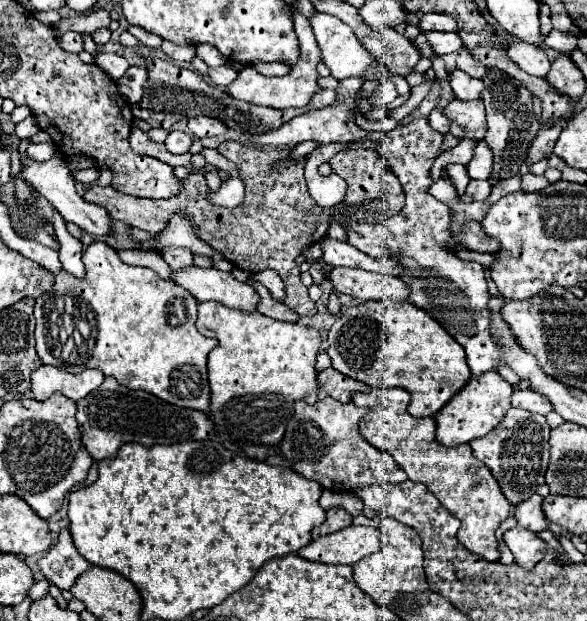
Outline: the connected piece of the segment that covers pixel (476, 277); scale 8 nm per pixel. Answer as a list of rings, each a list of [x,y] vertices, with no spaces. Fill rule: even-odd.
[[[410,118],[408,122],[386,132],[378,142],[378,154],[386,160],[390,172],[398,176],[404,194],[406,206],[400,214],[378,224],[344,224],[348,230],[348,244],[360,252],[376,258],[392,256],[396,258],[406,274],[400,276],[410,286],[410,302],[426,310],[434,320],[438,320],[466,350],[468,366],[472,376],[482,376],[490,370],[504,366],[504,356],[500,344],[492,336],[490,312],[488,312],[488,284],[484,268],[476,262],[464,262],[456,258],[446,244],[454,244],[454,234],[450,230],[450,208],[438,202],[428,194],[432,184],[430,166],[440,154],[444,136],[434,132],[424,118]]]

